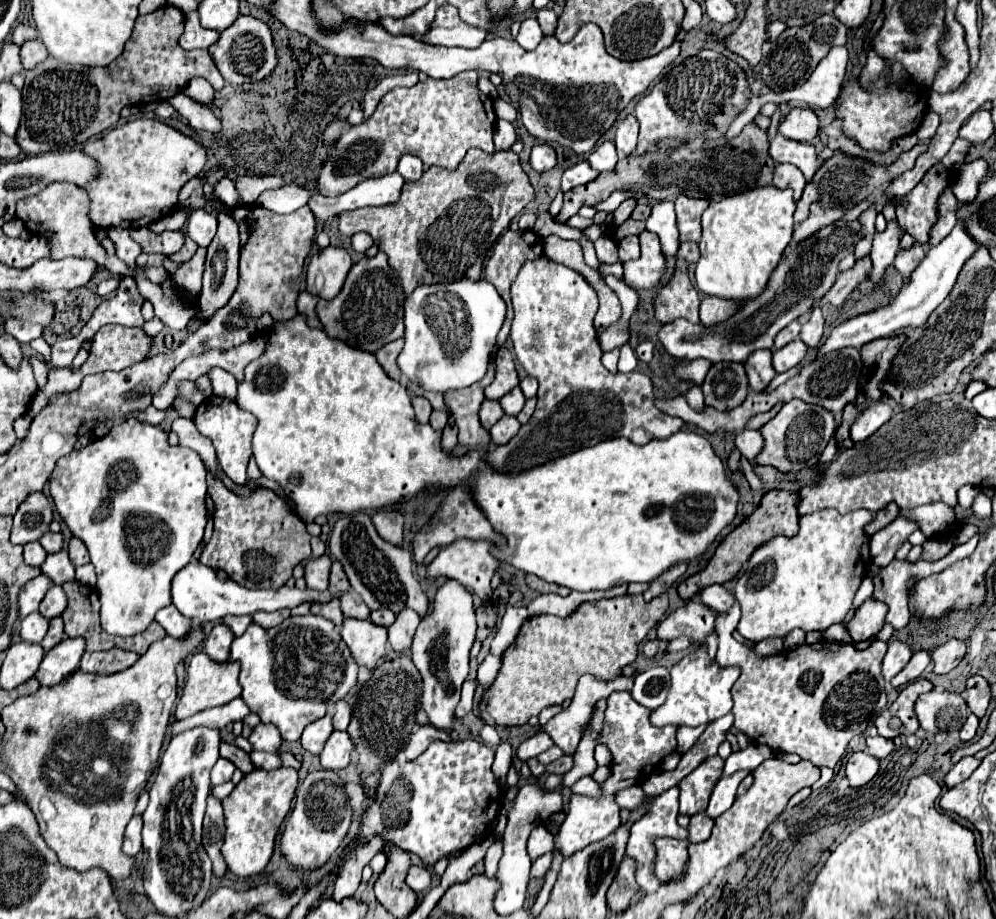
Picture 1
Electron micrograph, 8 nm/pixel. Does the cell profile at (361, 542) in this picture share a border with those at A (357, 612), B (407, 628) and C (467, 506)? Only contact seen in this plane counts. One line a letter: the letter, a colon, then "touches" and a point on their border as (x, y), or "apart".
A: touches (361, 598)
B: touches (412, 609)
C: touches (413, 557)

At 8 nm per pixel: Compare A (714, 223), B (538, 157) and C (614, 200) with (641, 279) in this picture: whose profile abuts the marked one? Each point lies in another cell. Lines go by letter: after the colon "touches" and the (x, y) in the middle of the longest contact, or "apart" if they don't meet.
A: apart
B: apart
C: apart

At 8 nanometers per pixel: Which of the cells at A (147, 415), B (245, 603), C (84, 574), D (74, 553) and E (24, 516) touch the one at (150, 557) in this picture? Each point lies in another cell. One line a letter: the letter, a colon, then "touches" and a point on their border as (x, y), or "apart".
A: touches (141, 421)
B: touches (174, 576)
C: touches (94, 572)
D: touches (84, 545)
E: touches (51, 502)

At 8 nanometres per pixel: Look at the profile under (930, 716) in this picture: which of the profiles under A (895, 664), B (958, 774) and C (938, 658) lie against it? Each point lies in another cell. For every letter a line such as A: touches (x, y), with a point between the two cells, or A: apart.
A: apart
B: apart
C: apart

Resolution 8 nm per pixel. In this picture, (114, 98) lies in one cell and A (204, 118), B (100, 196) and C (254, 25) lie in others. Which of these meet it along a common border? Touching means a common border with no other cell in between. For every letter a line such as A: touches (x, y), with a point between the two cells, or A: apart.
A: touches (174, 95)
B: touches (99, 133)
C: touches (216, 65)

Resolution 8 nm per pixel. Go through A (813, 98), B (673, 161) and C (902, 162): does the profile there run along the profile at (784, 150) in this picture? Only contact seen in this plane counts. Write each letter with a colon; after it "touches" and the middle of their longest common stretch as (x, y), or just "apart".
A: apart
B: touches (769, 153)
C: touches (814, 174)

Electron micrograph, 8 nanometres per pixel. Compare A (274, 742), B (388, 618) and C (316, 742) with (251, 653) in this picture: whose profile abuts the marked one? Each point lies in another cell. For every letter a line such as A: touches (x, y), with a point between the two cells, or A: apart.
A: touches (276, 727)
B: apart
C: touches (312, 722)

